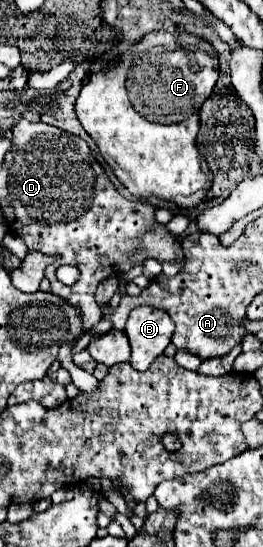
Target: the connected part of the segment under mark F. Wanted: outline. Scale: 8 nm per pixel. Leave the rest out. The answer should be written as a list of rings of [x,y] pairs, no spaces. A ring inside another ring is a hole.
[[[158,33],[132,45],[124,59],[106,73],[92,75],[76,103],[76,115],[84,131],[94,139],[106,163],[134,197],[158,197],[182,209],[194,209],[206,195],[196,195],[210,185],[210,169],[196,147],[200,127],[198,111],[218,81],[218,59],[196,47],[188,47],[190,59],[172,59],[172,45],[160,45]]]

